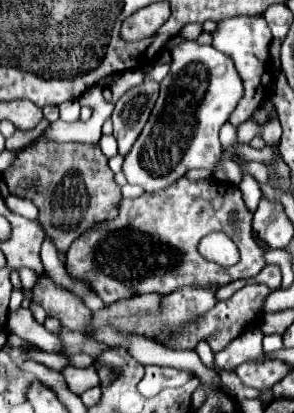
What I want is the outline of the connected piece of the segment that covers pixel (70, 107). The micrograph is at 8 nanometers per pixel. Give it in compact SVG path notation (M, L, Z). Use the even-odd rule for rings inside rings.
M77 100L63 102L59 106L59 110L61 110L61 120L65 120L65 122L77 122L79 120L79 102Z

